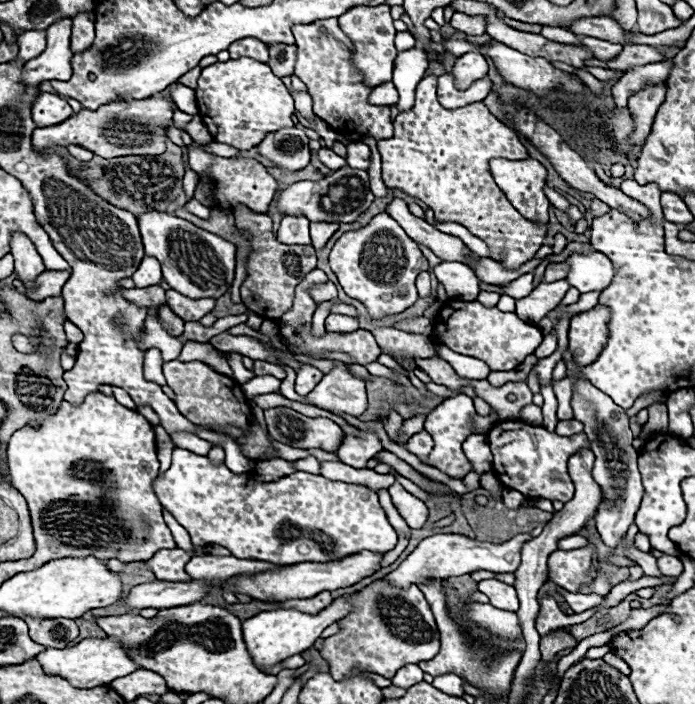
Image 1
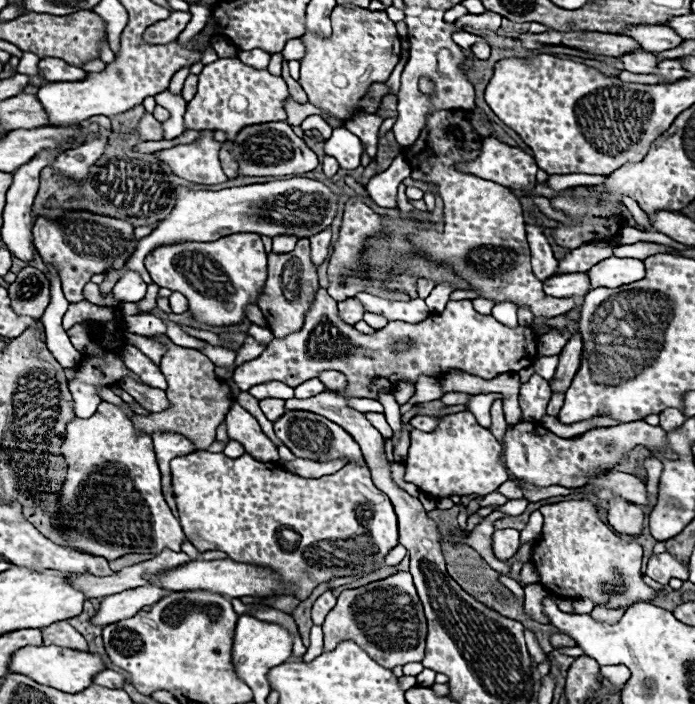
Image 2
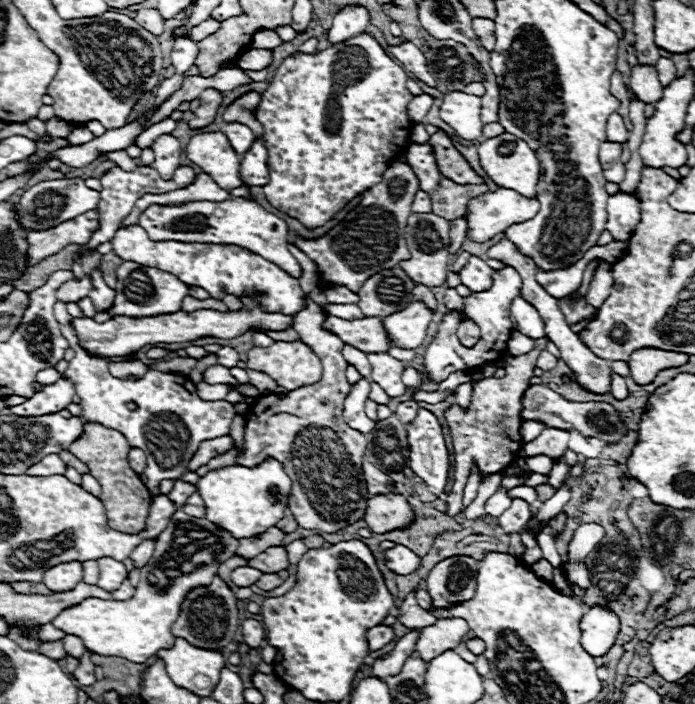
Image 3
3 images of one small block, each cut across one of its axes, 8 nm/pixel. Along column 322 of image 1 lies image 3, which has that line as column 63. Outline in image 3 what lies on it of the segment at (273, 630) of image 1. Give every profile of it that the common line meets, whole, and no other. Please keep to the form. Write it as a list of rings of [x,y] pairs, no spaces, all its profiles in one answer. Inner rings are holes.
[[[176,510],[166,530],[156,538],[156,548],[150,562],[142,566],[142,580],[136,588],[134,598],[122,602],[86,598],[80,604],[62,610],[52,620],[52,624],[66,634],[82,638],[84,646],[94,654],[120,656],[142,664],[158,650],[174,646],[176,638],[170,632],[170,624],[174,624],[174,620],[180,616],[182,600],[186,598],[186,592],[190,592],[190,588],[208,586],[216,572],[228,584],[228,576],[234,568],[248,566],[248,558],[234,556],[236,548],[238,538],[234,538],[224,528],[210,524],[210,520],[194,518],[184,514],[182,510]]]

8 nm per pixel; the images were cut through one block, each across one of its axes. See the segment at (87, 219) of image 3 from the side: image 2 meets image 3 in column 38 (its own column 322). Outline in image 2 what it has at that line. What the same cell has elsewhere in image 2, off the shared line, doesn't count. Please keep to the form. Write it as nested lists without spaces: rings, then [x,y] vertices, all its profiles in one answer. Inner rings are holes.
[[[326,228],[324,232],[318,232],[316,236],[310,236],[310,246],[312,246],[312,262],[318,266],[324,262],[324,258],[328,256],[328,246],[330,246],[330,238],[332,238],[332,232],[330,228]]]

